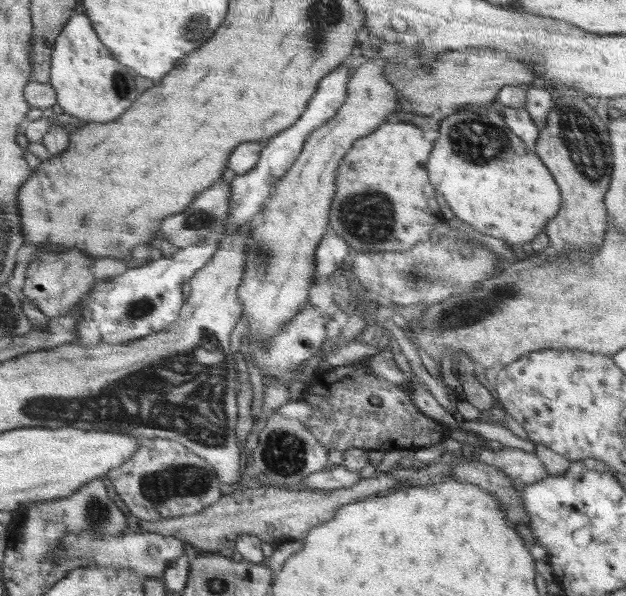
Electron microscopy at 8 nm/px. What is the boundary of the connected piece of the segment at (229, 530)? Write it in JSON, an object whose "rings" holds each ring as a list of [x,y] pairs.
{"rings":[[[399,469],[388,473],[376,474],[371,478],[361,478],[351,487],[336,490],[309,490],[309,489],[287,489],[270,484],[267,488],[244,488],[235,490],[223,497],[205,510],[181,517],[171,517],[157,522],[144,521],[135,518],[129,508],[119,497],[115,497],[115,505],[125,515],[129,527],[122,534],[129,533],[158,533],[173,536],[184,542],[196,545],[201,550],[209,553],[229,552],[235,548],[237,537],[248,533],[257,536],[261,542],[270,543],[274,546],[288,541],[303,541],[308,537],[311,529],[332,521],[337,510],[349,503],[358,502],[367,498],[373,498],[379,493],[391,487],[399,485],[398,480],[407,479],[409,473],[403,473]]]}

